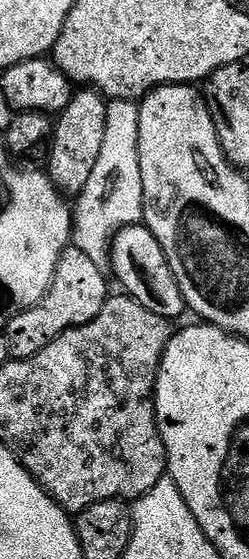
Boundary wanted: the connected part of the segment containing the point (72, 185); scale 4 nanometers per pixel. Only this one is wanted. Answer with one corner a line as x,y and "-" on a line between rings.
76,90
70,98
70,106
62,110
54,120
52,149
48,152
46,171
56,189
65,197
75,198
90,182
90,173
102,154
102,142
106,142
106,110
108,100
95,90

